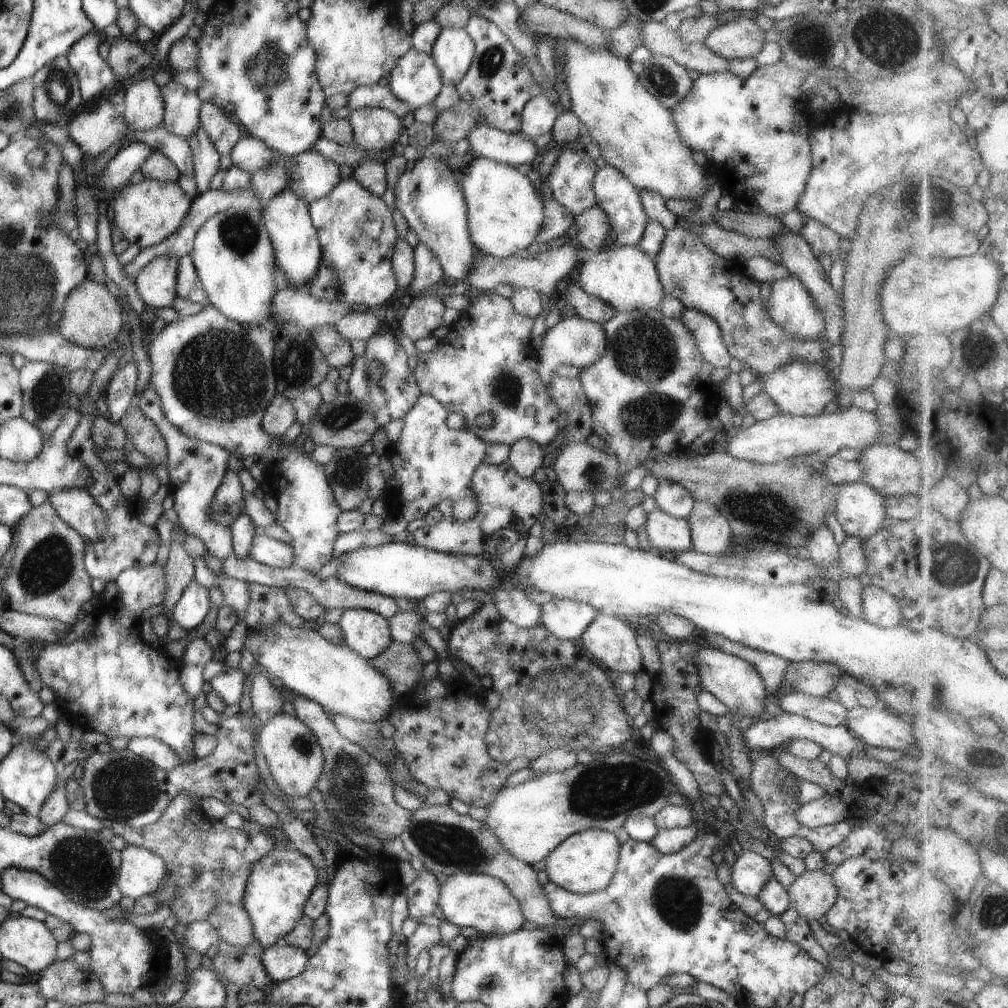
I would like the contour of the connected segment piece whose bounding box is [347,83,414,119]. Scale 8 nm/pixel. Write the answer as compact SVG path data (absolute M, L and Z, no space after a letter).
M379 83L371 84L369 87L362 85L351 90L347 94L347 106L350 111L370 107L383 108L401 119L410 111L414 112L414 108L392 94L388 85L381 86Z

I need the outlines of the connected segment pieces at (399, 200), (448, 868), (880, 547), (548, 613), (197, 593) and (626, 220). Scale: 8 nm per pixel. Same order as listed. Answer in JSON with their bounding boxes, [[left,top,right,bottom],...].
[[394,154,482,282],[399,802,560,928],[862,508,994,639],[541,597,598,641],[170,578,210,631],[593,164,649,247]]

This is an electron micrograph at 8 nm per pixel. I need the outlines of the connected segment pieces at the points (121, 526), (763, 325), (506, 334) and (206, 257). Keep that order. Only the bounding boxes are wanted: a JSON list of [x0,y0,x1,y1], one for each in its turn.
[[84,470,161,581],[654,227,830,378],[413,292,561,446],[191,209,282,325]]

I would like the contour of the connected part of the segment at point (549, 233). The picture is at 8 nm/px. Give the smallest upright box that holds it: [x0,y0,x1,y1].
[535,198,573,246]

